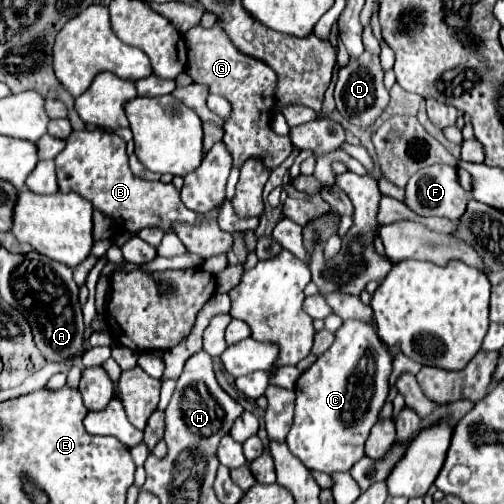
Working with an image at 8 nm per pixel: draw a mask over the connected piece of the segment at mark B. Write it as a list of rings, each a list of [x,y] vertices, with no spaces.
[[[80,130],[66,138],[66,148],[54,158],[60,192],[80,192],[94,210],[100,210],[114,222],[118,232],[138,234],[142,228],[160,228],[174,232],[174,224],[194,224],[196,214],[180,202],[174,184],[150,182],[136,178],[128,168],[126,142],[114,134],[100,130]]]

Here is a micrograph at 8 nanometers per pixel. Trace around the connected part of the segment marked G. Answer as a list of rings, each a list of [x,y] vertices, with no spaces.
[[[218,24],[212,28],[192,28],[184,34],[188,46],[188,74],[192,82],[206,84],[210,94],[220,94],[232,104],[232,114],[224,122],[224,144],[228,146],[234,166],[242,166],[246,158],[260,156],[268,168],[276,168],[292,152],[292,142],[288,136],[278,136],[270,128],[270,118],[274,110],[274,88],[276,72],[256,58],[240,54],[224,30]]]

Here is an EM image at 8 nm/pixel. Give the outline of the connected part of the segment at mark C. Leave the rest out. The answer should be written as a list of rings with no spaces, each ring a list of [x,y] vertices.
[[[358,320],[344,322],[336,332],[334,344],[296,382],[294,424],[286,436],[290,452],[298,460],[302,460],[306,468],[314,468],[326,474],[348,472],[364,456],[364,444],[388,396],[390,374],[392,374],[392,356],[388,348],[382,344],[382,340],[378,340],[374,326]]]

